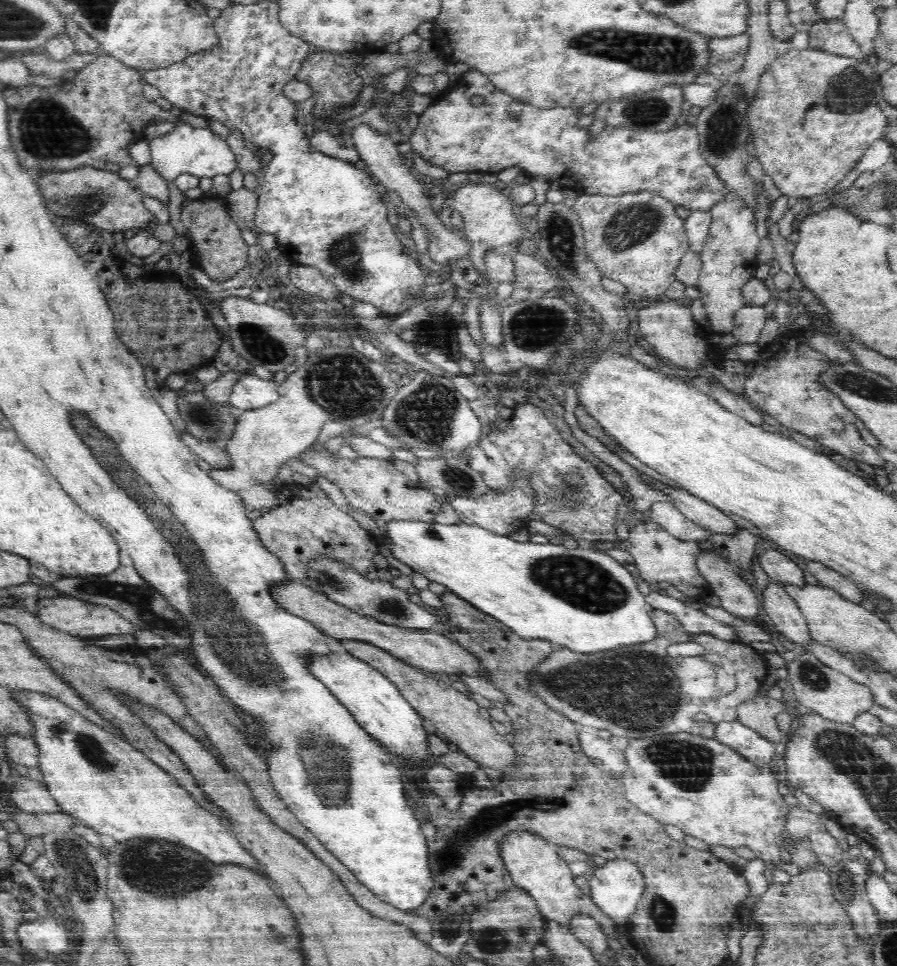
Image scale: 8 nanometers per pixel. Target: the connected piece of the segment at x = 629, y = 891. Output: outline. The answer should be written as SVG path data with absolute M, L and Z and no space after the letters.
M614 856L614 858L608 858L602 867L593 868L589 872L590 880L588 882L591 886L591 898L605 915L624 928L627 926L626 916L632 914L632 910L636 908L636 902L640 900L645 889L645 876L638 862L627 856Z

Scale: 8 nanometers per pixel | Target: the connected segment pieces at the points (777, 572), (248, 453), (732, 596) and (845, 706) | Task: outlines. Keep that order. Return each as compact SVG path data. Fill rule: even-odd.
M766 549L760 554L761 567L776 582L798 587L806 586L806 572L796 561L782 554L779 550Z
M334 331L329 337L324 339L324 348L322 350L318 350L318 352L308 352L304 354L304 364L300 364L300 366L296 363L297 368L294 372L287 374L286 378L282 380L282 382L277 383L277 391L279 392L278 400L276 402L270 402L268 404L264 404L264 406L258 406L258 408L250 408L245 410L240 416L238 424L236 424L234 429L234 434L232 434L230 440L227 442L227 447L225 452L228 452L230 456L232 456L232 461L234 461L234 470L213 470L211 472L212 479L215 479L216 482L220 483L220 485L224 487L230 487L232 490L240 493L243 495L245 506L247 510L250 511L251 509L260 509L263 510L268 508L274 504L275 500L275 493L269 492L265 490L265 488L261 488L261 486L257 486L255 481L264 481L271 482L274 481L277 470L279 467L286 462L292 455L300 454L304 450L308 449L308 446L312 444L312 442L316 441L316 438L324 424L330 421L339 421L344 422L345 424L349 424L350 426L362 426L362 424L380 419L382 418L388 403L390 402L391 398L394 398L396 392L400 387L400 383L396 383L390 379L389 369L387 365L383 362L374 362L374 360L370 360L370 358L366 358L364 354L358 354L355 352L353 345L348 342L344 335L339 333L338 331Z
M711 551L703 552L697 560L697 569L708 582L709 591L720 599L721 607L738 618L761 615L762 606L751 587L739 576L732 563Z
M796 650L794 660L787 662L788 675L785 678L790 684L791 693L800 704L810 708L826 718L836 722L853 722L862 710L875 708L871 690L862 682L836 670L835 667L824 664L808 650Z

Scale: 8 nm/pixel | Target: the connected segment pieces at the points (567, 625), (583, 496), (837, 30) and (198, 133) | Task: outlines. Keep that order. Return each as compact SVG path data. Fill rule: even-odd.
M423 521L414 522L390 522L387 524L387 532L391 538L391 552L395 558L409 565L414 571L422 573L430 581L436 581L444 585L449 591L460 595L462 598L468 599L474 606L480 607L480 610L487 612L500 619L506 626L510 626L512 630L516 630L522 638L544 638L560 644L562 647L570 648L580 653L598 652L598 650L612 650L618 646L628 646L628 644L638 645L654 641L659 636L659 630L654 622L648 616L649 607L646 598L638 591L636 579L632 577L630 572L624 566L624 563L618 562L606 554L605 550L594 548L568 548L564 544L551 544L548 542L518 542L512 540L507 535L495 534L484 527L475 524L436 524Z
M520 403L513 408L509 428L504 432L489 430L464 453L465 459L475 472L483 478L490 489L502 489L507 486L513 467L526 467L540 476L532 478L532 485L540 495L540 503L534 511L534 517L548 525L561 528L577 540L612 541L618 540L616 534L617 505L623 503L623 497L609 484L597 468L586 462L574 448L562 438L556 426L550 422L546 412L536 404ZM578 473L586 482L576 490L564 483L564 475Z
M822 21L813 25L810 33L809 49L844 55L859 61L866 58L860 44L850 35L850 30L843 21Z
M184 124L177 127L166 136L155 138L149 143L151 148L151 167L155 168L168 181L182 172L189 172L199 177L211 177L216 174L230 174L238 170L237 158L227 140L214 134L210 127L194 128Z

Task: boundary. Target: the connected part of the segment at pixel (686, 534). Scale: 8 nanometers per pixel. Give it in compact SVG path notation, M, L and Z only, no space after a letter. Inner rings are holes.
M670 501L654 503L646 516L676 539L698 542L712 536L709 529L690 521L684 512Z

